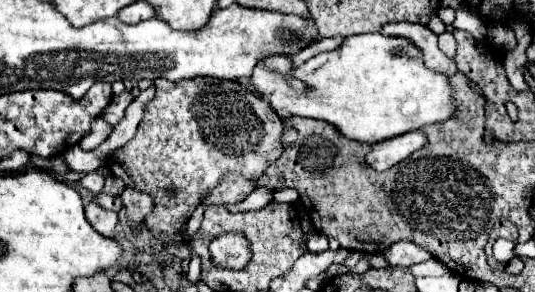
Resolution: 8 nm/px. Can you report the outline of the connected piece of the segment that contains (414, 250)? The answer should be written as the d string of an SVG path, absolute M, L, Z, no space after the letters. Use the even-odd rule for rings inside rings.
M408 240L388 246L382 256L386 258L386 262L390 266L412 266L412 264L418 264L418 262L424 262L430 258L430 254L424 248L420 248L414 242L408 242Z

